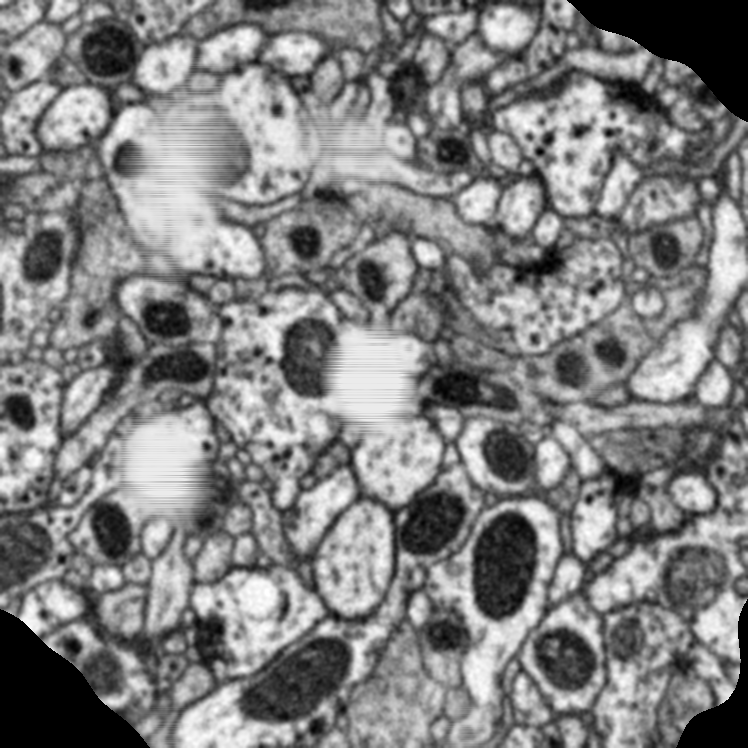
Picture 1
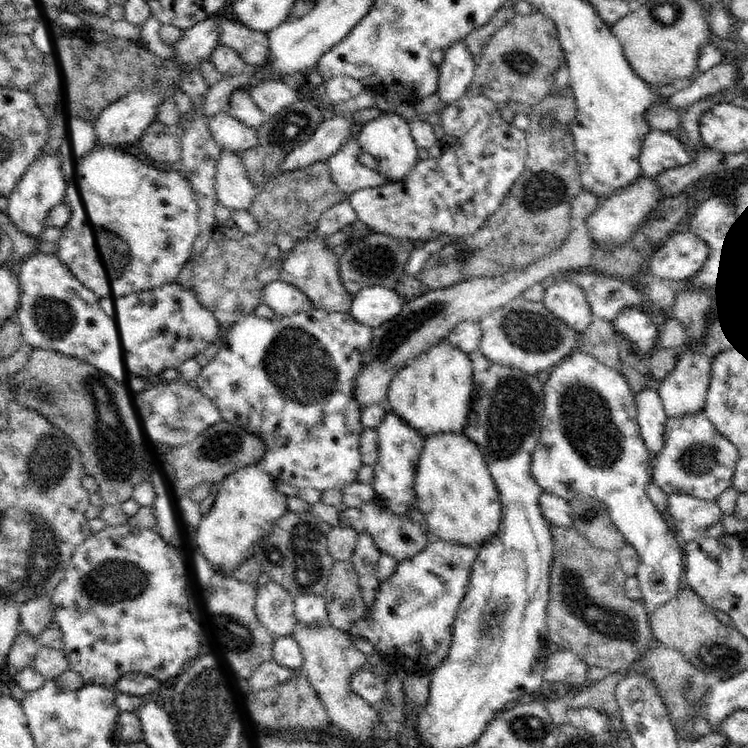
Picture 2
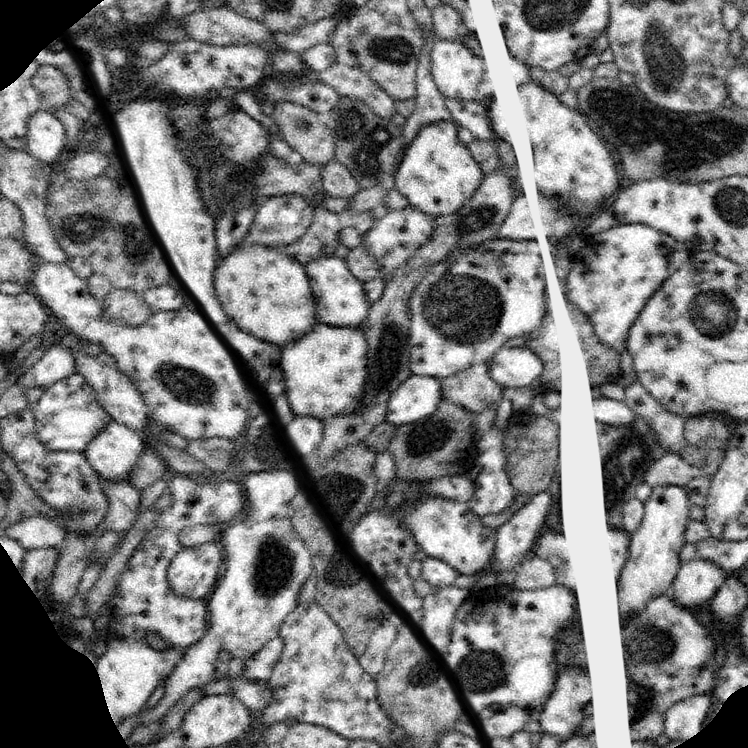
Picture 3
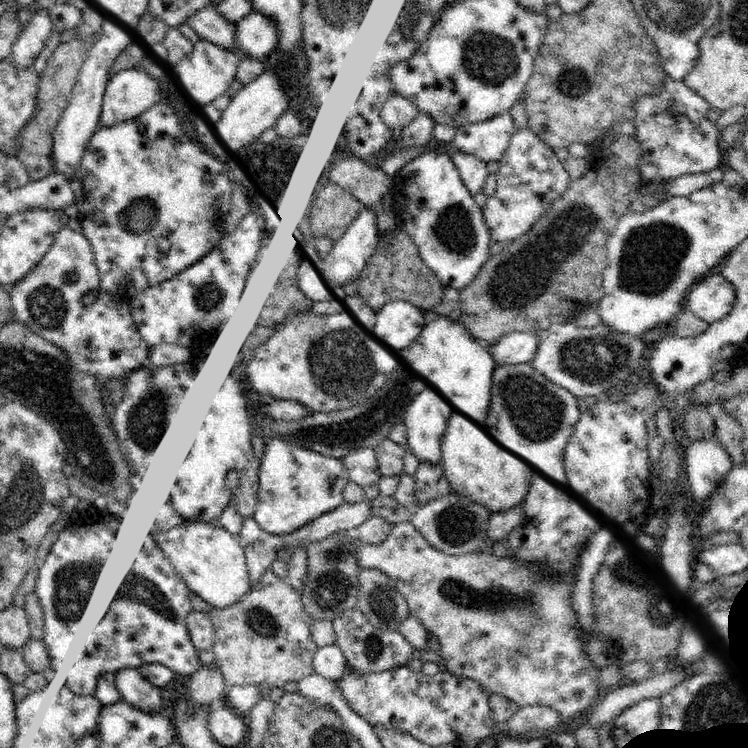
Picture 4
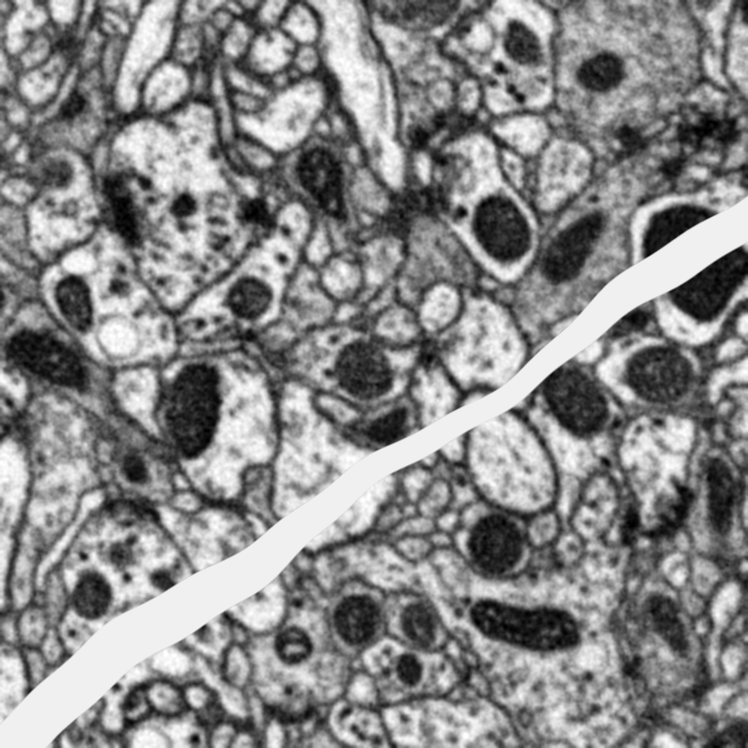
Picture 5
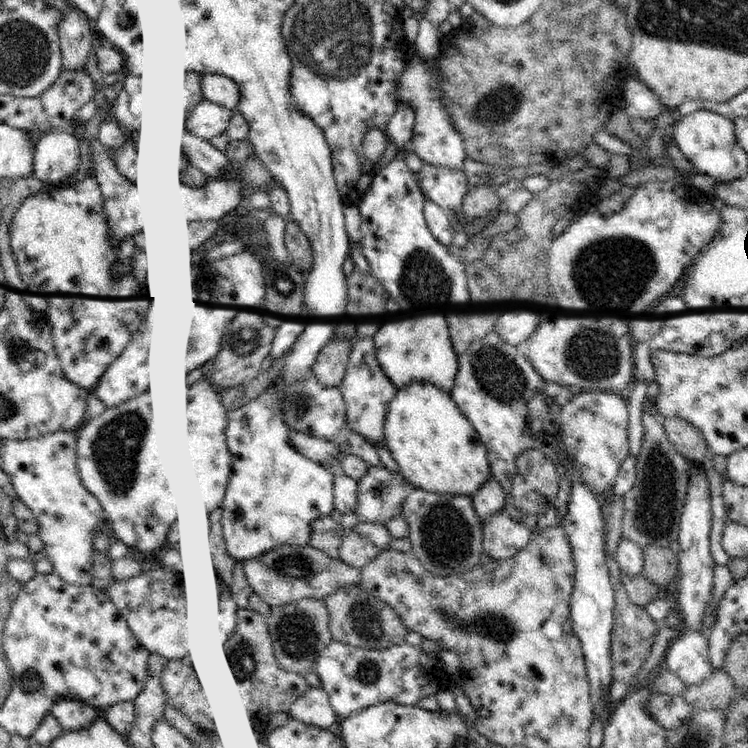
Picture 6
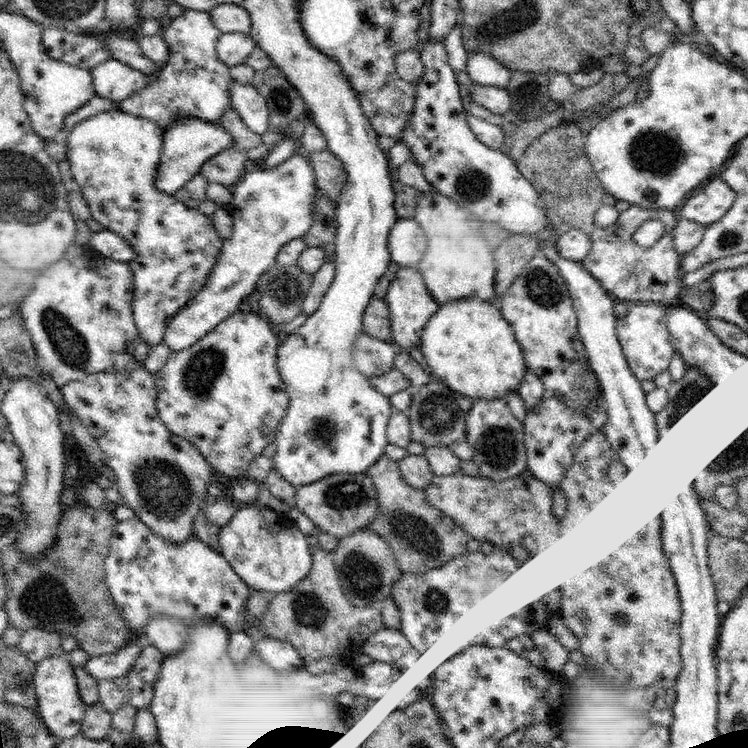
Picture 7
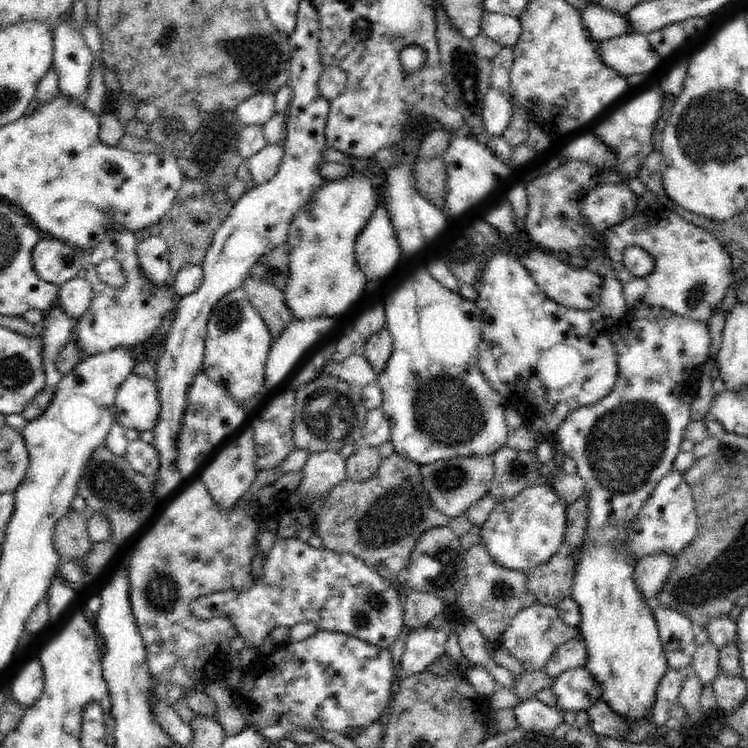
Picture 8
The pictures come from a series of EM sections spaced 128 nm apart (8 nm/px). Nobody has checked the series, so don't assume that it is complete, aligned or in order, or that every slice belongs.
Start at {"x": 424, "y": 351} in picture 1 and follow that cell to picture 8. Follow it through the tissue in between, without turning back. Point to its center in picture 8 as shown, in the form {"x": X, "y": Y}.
{"x": 376, "y": 251}

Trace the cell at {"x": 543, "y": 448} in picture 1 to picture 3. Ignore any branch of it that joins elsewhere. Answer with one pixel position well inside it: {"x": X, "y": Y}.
{"x": 268, "y": 564}

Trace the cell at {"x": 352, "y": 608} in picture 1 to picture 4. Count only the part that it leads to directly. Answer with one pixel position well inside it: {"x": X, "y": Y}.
{"x": 483, "y": 461}

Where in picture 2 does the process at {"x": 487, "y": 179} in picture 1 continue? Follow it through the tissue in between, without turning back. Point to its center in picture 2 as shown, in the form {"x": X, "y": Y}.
{"x": 347, "y": 174}

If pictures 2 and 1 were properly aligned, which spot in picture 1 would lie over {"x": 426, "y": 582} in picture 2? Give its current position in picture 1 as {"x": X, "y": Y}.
{"x": 280, "y": 598}

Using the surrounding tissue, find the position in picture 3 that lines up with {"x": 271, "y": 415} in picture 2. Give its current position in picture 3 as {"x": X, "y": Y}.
{"x": 460, "y": 255}

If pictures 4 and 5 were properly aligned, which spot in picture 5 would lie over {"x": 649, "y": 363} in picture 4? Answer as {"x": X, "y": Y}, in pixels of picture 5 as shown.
{"x": 697, "y": 378}

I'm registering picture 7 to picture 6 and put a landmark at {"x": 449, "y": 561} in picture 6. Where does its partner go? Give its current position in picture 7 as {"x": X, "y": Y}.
{"x": 501, "y": 476}

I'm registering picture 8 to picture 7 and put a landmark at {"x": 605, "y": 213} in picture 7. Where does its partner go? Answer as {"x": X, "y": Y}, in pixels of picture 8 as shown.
{"x": 160, "y": 255}

